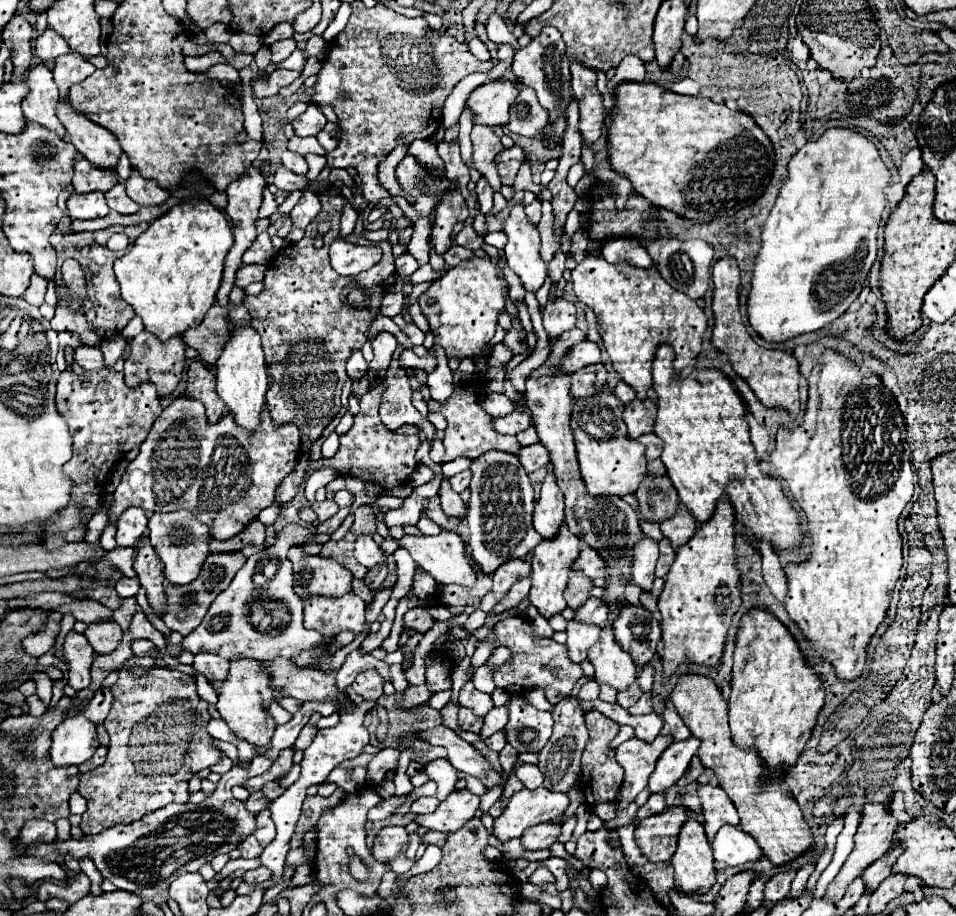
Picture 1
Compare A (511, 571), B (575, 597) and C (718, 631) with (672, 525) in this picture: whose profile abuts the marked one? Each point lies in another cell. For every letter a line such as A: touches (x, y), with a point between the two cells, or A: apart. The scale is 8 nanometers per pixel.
A: apart
B: apart
C: touches (689, 539)

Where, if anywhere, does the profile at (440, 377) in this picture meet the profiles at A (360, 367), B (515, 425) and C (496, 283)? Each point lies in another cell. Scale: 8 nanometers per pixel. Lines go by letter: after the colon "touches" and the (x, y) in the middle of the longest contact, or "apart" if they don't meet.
A: apart
B: apart
C: touches (442, 347)

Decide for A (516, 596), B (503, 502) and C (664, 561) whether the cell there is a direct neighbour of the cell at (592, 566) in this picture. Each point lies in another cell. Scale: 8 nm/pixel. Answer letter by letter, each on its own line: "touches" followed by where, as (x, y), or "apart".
A: apart
B: apart
C: apart

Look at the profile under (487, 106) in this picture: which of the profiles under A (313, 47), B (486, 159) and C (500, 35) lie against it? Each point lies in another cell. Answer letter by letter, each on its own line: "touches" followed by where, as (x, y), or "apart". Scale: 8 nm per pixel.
A: apart
B: touches (482, 124)
C: apart

